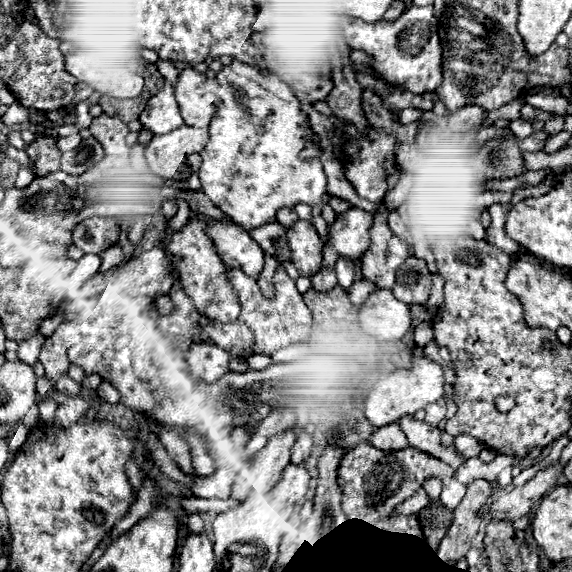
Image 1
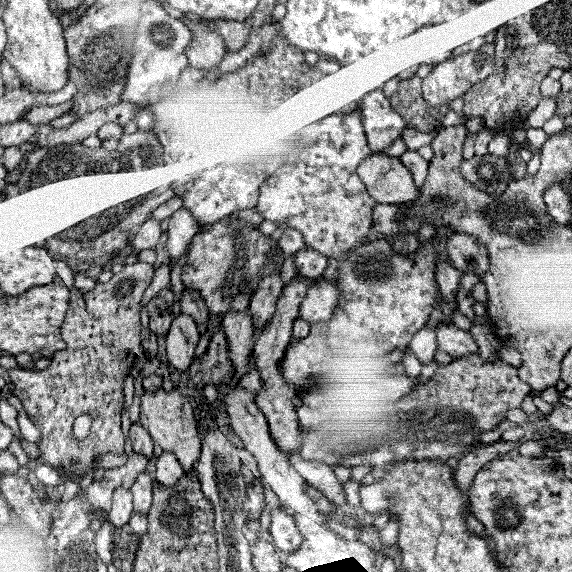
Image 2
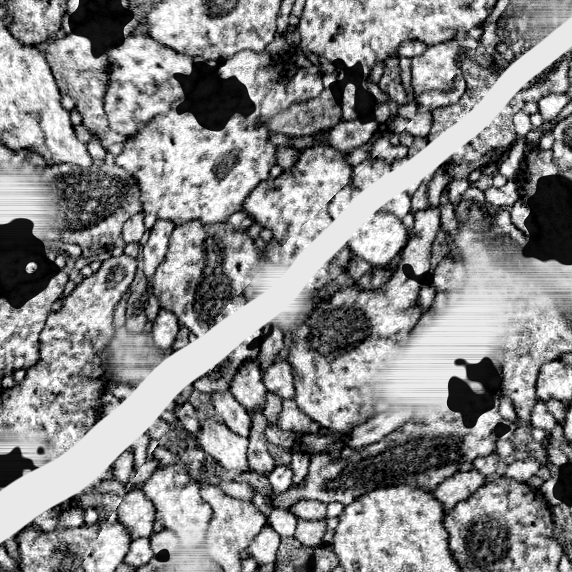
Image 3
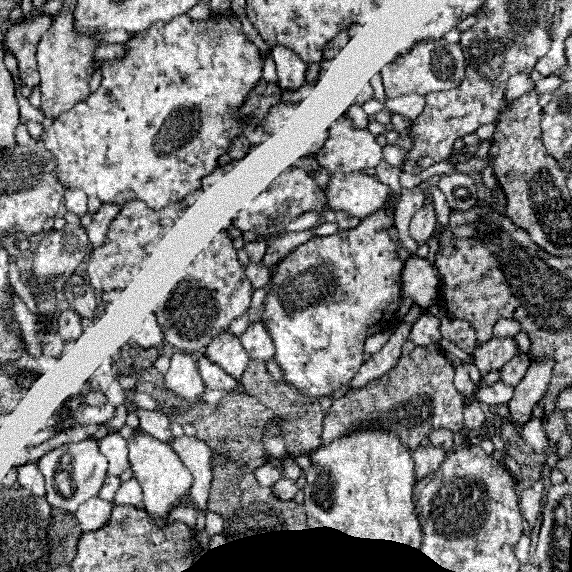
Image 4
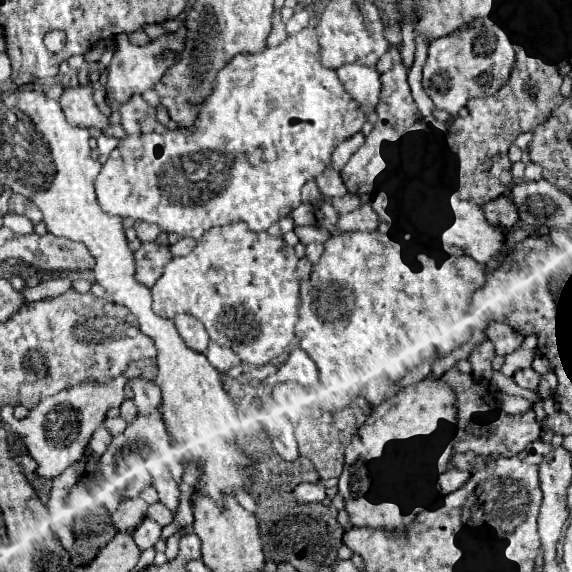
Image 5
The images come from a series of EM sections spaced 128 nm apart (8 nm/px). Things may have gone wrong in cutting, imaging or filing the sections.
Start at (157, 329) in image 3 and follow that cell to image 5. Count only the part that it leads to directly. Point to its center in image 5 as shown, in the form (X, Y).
(192, 332)

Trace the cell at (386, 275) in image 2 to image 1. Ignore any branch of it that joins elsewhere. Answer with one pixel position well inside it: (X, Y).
(204, 275)

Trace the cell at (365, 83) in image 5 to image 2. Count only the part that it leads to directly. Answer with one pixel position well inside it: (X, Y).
(382, 127)

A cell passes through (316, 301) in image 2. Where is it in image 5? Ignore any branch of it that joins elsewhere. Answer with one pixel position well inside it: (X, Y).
(298, 367)

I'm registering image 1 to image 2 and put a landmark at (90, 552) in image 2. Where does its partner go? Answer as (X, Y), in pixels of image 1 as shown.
(480, 514)

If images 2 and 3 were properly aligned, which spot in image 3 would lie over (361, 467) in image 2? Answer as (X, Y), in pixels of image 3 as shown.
(328, 508)

